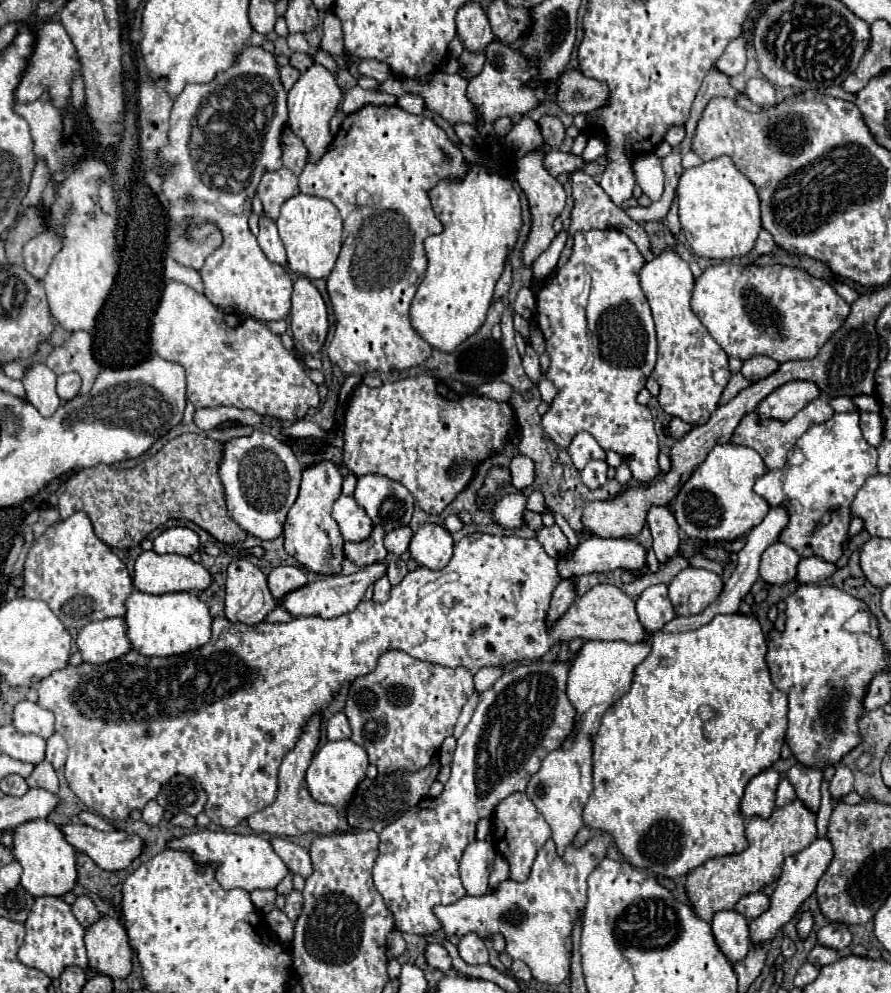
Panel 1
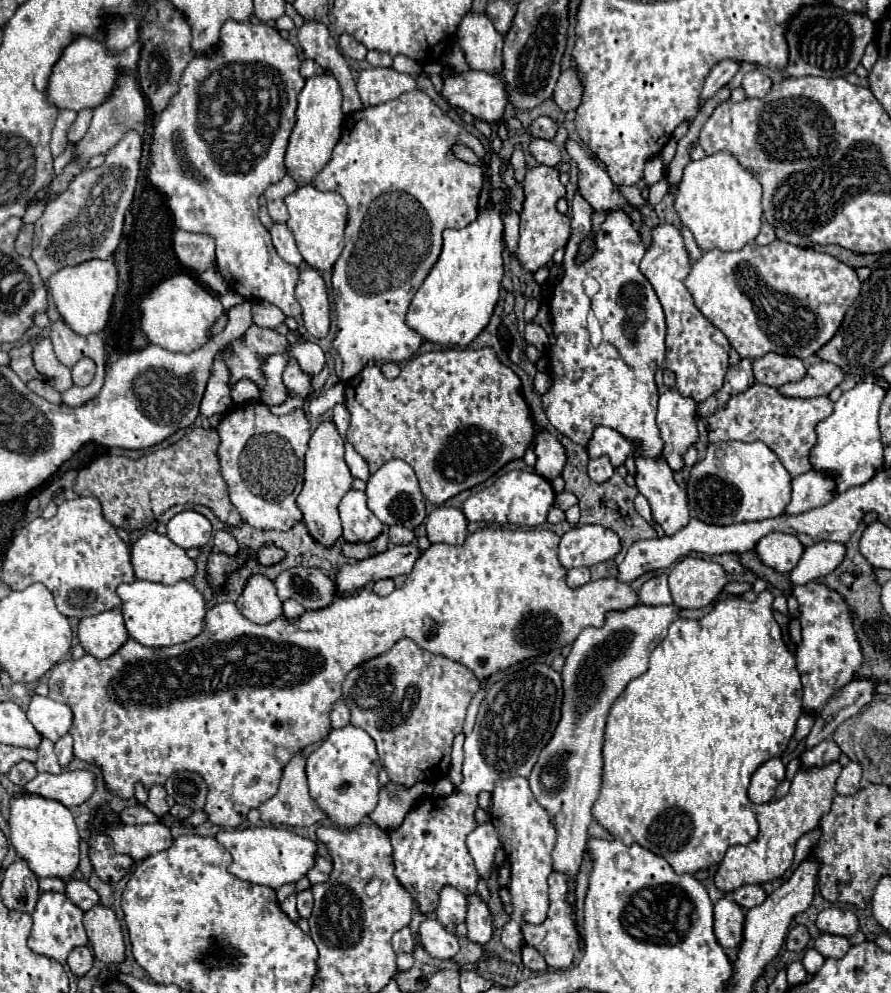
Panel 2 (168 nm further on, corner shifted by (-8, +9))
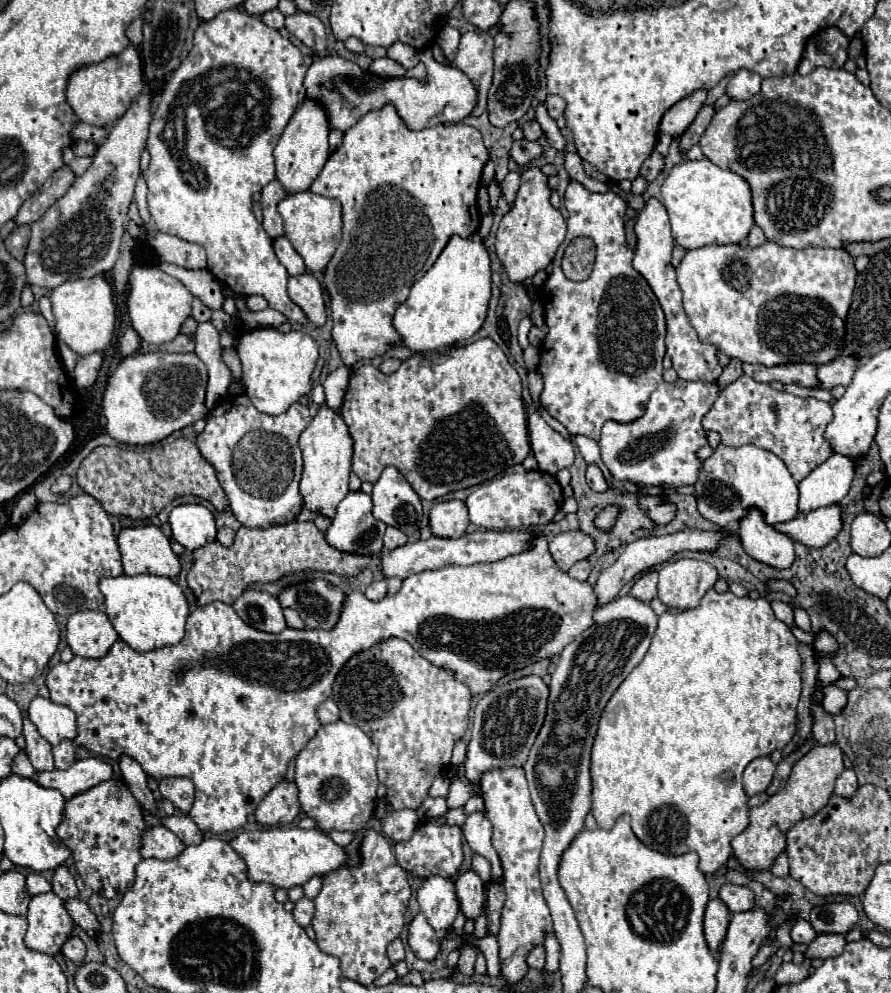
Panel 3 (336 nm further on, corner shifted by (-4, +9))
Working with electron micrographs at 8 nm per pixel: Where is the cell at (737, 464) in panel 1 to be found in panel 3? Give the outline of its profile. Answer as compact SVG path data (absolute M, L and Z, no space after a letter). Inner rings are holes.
M720 443L702 463L700 479L694 483L694 489L700 515L720 527L738 525L750 509L762 511L768 525L790 521L798 515L798 487L788 467L774 453L756 445L728 447Z

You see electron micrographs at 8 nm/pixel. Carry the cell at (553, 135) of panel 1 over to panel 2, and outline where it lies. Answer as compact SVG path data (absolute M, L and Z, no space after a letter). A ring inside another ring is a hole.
M538 117L530 125L530 133L534 137L540 137L540 139L554 139L554 135L556 135L556 123L550 117Z

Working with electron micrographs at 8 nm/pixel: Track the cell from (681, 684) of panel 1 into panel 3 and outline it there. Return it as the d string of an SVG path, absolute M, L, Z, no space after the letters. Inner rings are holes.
M710 589L702 605L688 611L668 611L658 617L658 629L652 637L652 645L642 659L642 663L622 681L616 693L610 697L602 717L598 735L592 747L592 815L600 829L612 829L620 815L630 815L634 835L650 849L660 851L664 855L684 855L688 851L696 851L700 855L700 871L714 873L720 869L732 855L730 841L740 835L748 827L748 797L742 789L742 773L752 759L770 755L776 749L784 749L784 745L796 733L796 705L800 697L800 673L802 661L796 649L798 641L792 635L790 627L778 621L772 613L770 603L764 597L736 597L730 591L716 593Z

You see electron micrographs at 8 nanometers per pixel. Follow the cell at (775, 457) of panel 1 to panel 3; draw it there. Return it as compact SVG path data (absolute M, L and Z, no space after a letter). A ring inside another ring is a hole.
M742 375L724 391L720 391L716 403L704 415L704 431L720 433L724 445L740 447L752 443L778 455L790 469L794 481L802 481L812 469L822 465L832 449L824 439L824 429L832 421L830 403L818 399L802 399L786 391L776 391L768 383L758 383L748 375Z

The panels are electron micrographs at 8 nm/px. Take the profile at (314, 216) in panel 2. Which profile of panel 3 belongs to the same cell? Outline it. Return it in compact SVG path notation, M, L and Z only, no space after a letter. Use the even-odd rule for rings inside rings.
M300 191L288 195L278 203L278 211L284 219L284 235L290 239L292 247L304 259L308 271L324 271L332 259L340 237L342 237L342 207L338 199L322 197L312 191Z

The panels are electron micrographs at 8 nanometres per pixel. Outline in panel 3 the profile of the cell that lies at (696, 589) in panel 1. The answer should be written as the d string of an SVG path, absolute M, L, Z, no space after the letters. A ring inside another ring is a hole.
M698 559L666 563L658 573L658 599L670 609L698 607L706 591L710 591L718 581L716 567Z

